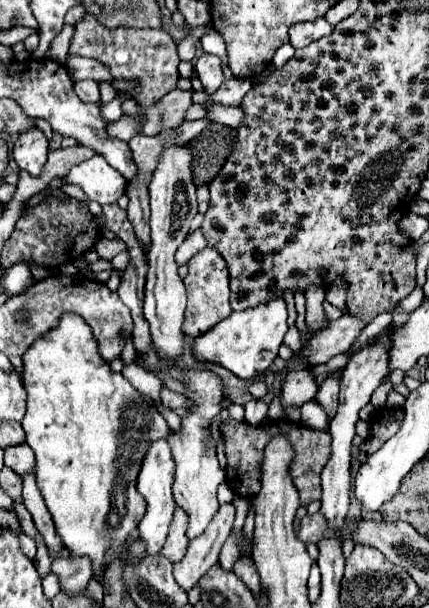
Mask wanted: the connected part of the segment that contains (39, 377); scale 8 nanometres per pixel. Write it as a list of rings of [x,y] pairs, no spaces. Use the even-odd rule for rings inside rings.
[[[64,313],[64,317],[60,319],[60,325],[56,329],[52,329],[52,333],[48,333],[48,337],[40,337],[40,341],[34,341],[32,349],[28,349],[28,353],[24,353],[24,387],[28,393],[28,407],[26,407],[26,417],[22,419],[22,427],[26,431],[26,443],[30,445],[30,449],[34,451],[36,457],[36,481],[38,487],[42,491],[42,497],[46,501],[48,511],[52,513],[54,525],[56,525],[56,535],[62,539],[64,549],[70,551],[70,557],[88,557],[92,561],[92,579],[100,581],[104,579],[104,571],[106,571],[106,561],[104,555],[110,547],[120,547],[124,541],[130,539],[130,533],[138,527],[140,519],[144,517],[146,511],[146,501],[144,497],[136,491],[136,477],[140,471],[140,459],[144,457],[144,449],[148,447],[148,441],[160,439],[160,437],[168,437],[170,435],[170,427],[166,423],[166,419],[160,415],[160,411],[156,409],[156,405],[152,403],[150,397],[144,397],[142,393],[138,393],[124,377],[122,373],[112,373],[110,365],[106,361],[100,361],[100,355],[96,353],[96,341],[92,341],[92,331],[88,329],[88,325],[84,325],[82,317],[76,317],[72,313]]]

